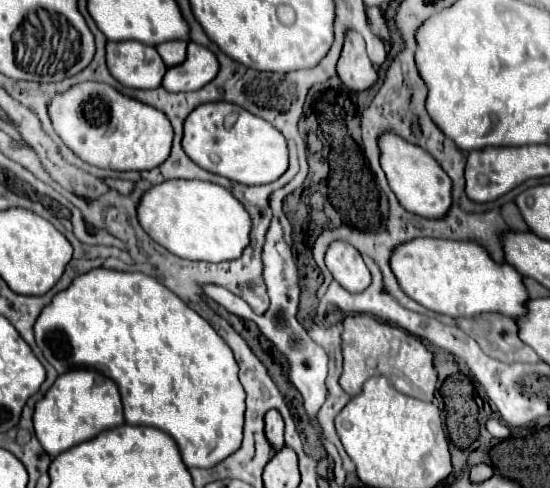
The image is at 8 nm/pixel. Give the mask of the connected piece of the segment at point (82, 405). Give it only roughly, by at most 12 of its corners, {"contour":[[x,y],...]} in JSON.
{"contour":[[59,376],[35,404],[51,458],[125,422],[115,382]]}

